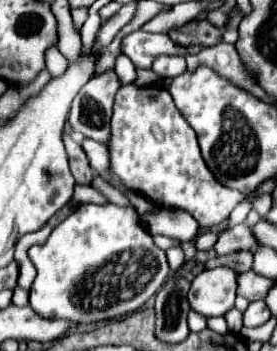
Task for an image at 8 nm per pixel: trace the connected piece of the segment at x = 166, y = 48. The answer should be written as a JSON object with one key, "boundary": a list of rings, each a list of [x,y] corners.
{"boundary":[[[133,32],[127,38],[123,38],[121,44],[123,54],[127,54],[137,68],[151,68],[155,56],[163,54],[173,54],[173,56],[189,56],[189,54],[199,54],[203,46],[179,46],[175,44],[167,34],[151,34],[151,32]]]}

